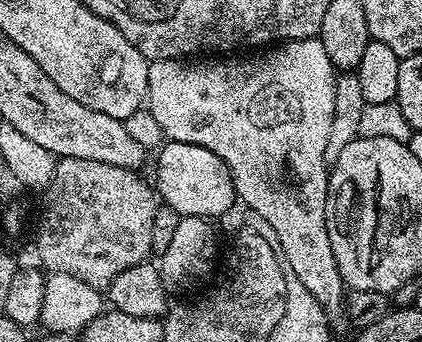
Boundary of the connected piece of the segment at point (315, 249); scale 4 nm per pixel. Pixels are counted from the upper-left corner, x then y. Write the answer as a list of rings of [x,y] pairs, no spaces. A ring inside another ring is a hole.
[[[320,37],[283,42],[258,54],[261,54],[258,58],[249,58],[253,56],[233,56],[228,60],[172,58],[171,60],[149,62],[147,110],[149,106],[149,114],[153,117],[154,124],[166,134],[164,137],[168,141],[199,144],[203,148],[215,152],[215,156],[219,156],[219,160],[223,160],[223,164],[233,177],[233,187],[237,190],[238,199],[242,203],[245,201],[250,206],[248,209],[252,213],[263,216],[263,220],[267,220],[267,224],[271,224],[275,236],[279,236],[279,254],[284,265],[291,272],[295,272],[295,276],[299,276],[299,280],[307,288],[307,292],[311,292],[311,296],[315,296],[315,300],[319,300],[319,304],[325,307],[330,315],[336,316],[340,310],[342,313],[343,307],[346,305],[347,287],[341,278],[339,264],[335,264],[335,252],[331,252],[331,236],[327,236],[327,192],[329,191],[330,167],[325,161],[325,153],[327,152],[327,139],[331,133],[331,116],[335,116],[335,84],[338,71],[333,69]]]

